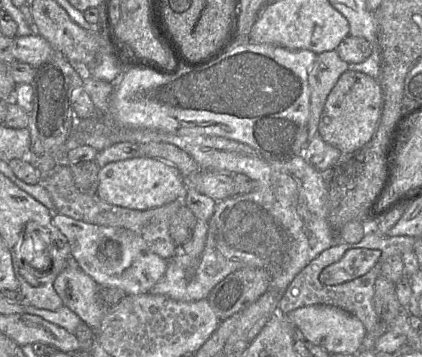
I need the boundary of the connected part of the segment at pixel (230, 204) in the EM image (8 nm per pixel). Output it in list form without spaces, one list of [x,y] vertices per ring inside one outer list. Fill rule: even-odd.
[[[84,75],[84,85],[83,89],[89,94],[90,98],[92,99],[95,107],[97,108],[99,114],[102,114],[100,119],[75,119],[74,127],[71,131],[71,134],[66,142],[66,153],[75,147],[81,146],[81,145],[88,145],[93,148],[95,148],[98,152],[108,148],[118,142],[130,142],[134,144],[141,144],[141,143],[149,143],[149,142],[165,142],[168,144],[172,144],[179,149],[185,151],[188,153],[200,166],[201,170],[207,170],[207,171],[214,171],[218,173],[229,173],[229,174],[245,174],[249,176],[250,178],[256,180],[258,182],[258,187],[247,194],[244,195],[236,195],[227,199],[223,199],[220,201],[216,201],[215,203],[215,209],[212,217],[210,218],[208,222],[208,231],[207,231],[207,237],[205,241],[205,247],[203,250],[203,253],[199,259],[199,261],[196,263],[195,267],[193,267],[193,260],[190,259],[190,257],[187,256],[187,254],[181,252],[178,250],[178,252],[167,261],[167,268],[164,276],[152,287],[150,290],[150,293],[152,294],[159,294],[167,296],[173,300],[176,301],[184,301],[184,302],[193,302],[198,301],[202,299],[206,299],[210,293],[210,291],[219,284],[222,280],[224,280],[229,274],[232,272],[243,268],[243,267],[257,267],[265,270],[269,276],[270,279],[270,289],[273,291],[279,291],[279,292],[285,292],[285,290],[288,288],[288,286],[291,284],[293,279],[314,259],[316,258],[320,253],[322,253],[324,250],[331,248],[332,246],[338,244],[338,243],[345,243],[340,242],[336,239],[334,234],[332,233],[327,216],[328,216],[328,204],[327,204],[327,191],[326,191],[326,185],[325,185],[325,176],[324,173],[318,172],[316,169],[314,169],[309,163],[307,163],[302,155],[296,156],[289,161],[273,161],[265,156],[263,156],[259,151],[252,148],[251,146],[235,141],[232,139],[219,137],[219,136],[182,136],[182,135],[176,135],[169,132],[164,132],[156,129],[149,129],[149,128],[125,128],[122,125],[119,125],[114,122],[114,120],[109,115],[109,101],[112,96],[113,90],[114,90],[114,83],[109,83],[106,81],[102,81],[99,79],[94,78],[91,75]]]

